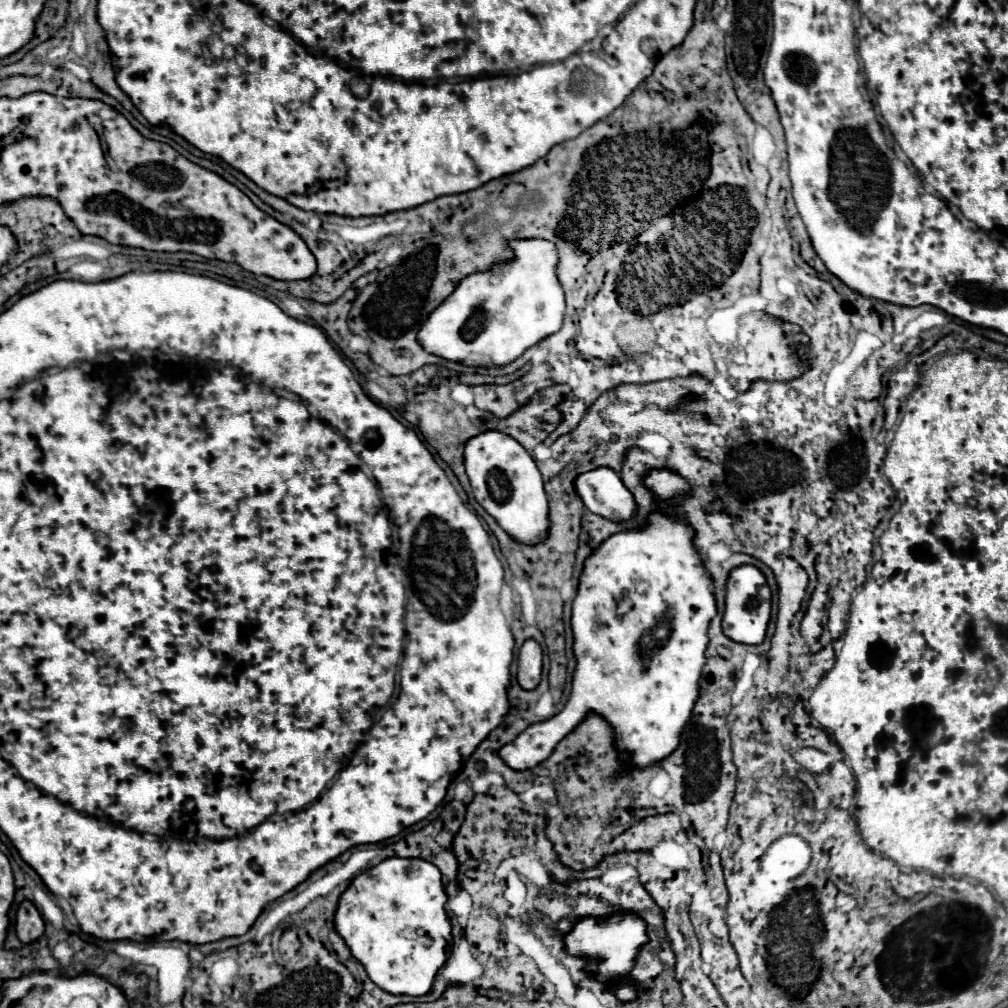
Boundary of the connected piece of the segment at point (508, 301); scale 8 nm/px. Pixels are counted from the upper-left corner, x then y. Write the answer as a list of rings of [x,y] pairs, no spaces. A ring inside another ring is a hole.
[[[510,239],[514,257],[488,271],[464,277],[418,333],[420,345],[438,357],[472,367],[506,365],[540,339],[556,333],[564,317],[564,291],[558,281],[558,247],[548,239]]]

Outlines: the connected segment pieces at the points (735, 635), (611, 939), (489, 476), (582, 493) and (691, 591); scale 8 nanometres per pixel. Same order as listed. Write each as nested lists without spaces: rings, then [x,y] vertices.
[[[740,565],[730,573],[726,587],[726,611],[722,617],[724,635],[736,643],[744,645],[760,645],[766,635],[766,627],[770,621],[770,605],[772,591],[766,583],[766,575],[754,565]]]
[[[616,909],[606,917],[594,917],[588,915],[584,919],[578,919],[572,929],[564,935],[564,951],[574,957],[582,957],[586,961],[586,971],[592,973],[592,977],[598,983],[614,983],[614,993],[622,1003],[630,1003],[638,999],[640,987],[636,981],[630,979],[630,973],[636,965],[638,951],[650,941],[646,933],[646,921],[630,911],[630,909]]]
[[[484,431],[468,439],[464,449],[466,475],[476,501],[498,521],[498,525],[520,543],[536,543],[548,531],[548,501],[542,475],[530,453],[510,435]]]
[[[596,467],[592,471],[580,473],[574,481],[574,487],[586,509],[606,519],[624,521],[636,511],[632,493],[610,467]]]
[[[656,507],[642,529],[628,529],[610,535],[584,561],[570,619],[574,633],[572,649],[576,657],[572,693],[558,715],[530,725],[512,743],[500,749],[500,759],[510,769],[524,771],[542,763],[554,751],[558,741],[566,737],[588,711],[604,715],[612,725],[622,761],[648,767],[676,749],[680,733],[698,697],[698,679],[706,661],[708,625],[716,615],[712,577],[702,565],[704,561],[694,541],[696,531],[684,517],[670,517],[662,507]]]

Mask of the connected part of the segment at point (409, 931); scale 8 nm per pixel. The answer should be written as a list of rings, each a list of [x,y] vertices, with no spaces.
[[[390,857],[352,879],[348,889],[340,895],[338,909],[334,913],[334,927],[378,987],[394,995],[420,997],[430,991],[436,971],[444,965],[450,951],[452,937],[444,903],[446,893],[442,887],[442,875],[432,863],[420,859]]]

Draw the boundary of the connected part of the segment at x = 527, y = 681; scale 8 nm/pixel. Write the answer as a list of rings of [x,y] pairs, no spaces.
[[[528,639],[518,653],[518,683],[522,689],[534,689],[542,675],[542,649],[536,641]]]

